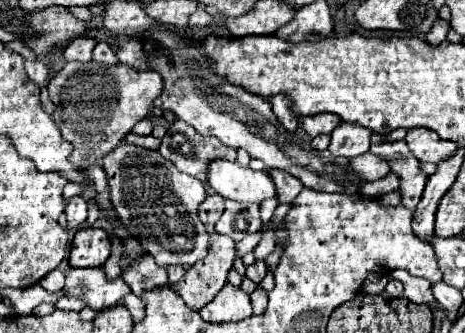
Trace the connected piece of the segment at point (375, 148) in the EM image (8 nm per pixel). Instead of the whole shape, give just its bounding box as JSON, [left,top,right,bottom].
[371,133,427,209]

